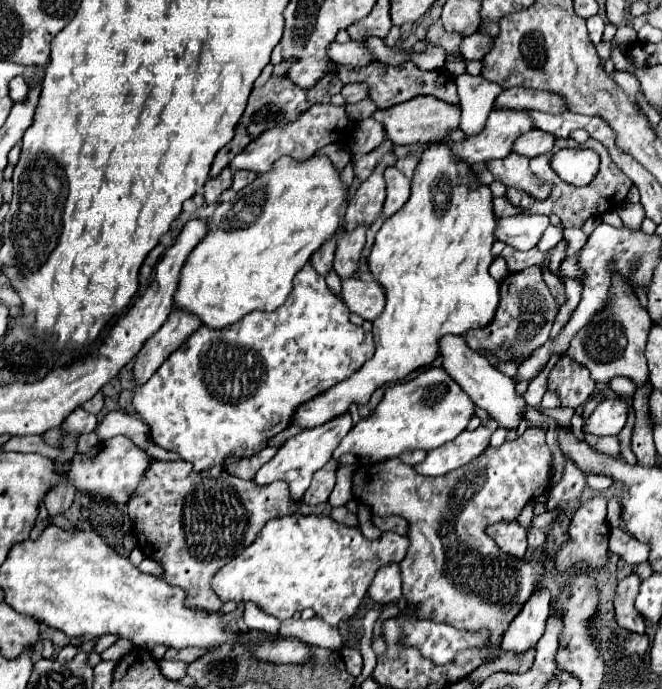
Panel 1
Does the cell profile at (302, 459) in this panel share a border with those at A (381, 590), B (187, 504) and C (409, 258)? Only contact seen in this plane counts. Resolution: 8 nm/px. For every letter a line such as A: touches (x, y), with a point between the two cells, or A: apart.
A: apart
B: touches (273, 482)
C: touches (326, 421)

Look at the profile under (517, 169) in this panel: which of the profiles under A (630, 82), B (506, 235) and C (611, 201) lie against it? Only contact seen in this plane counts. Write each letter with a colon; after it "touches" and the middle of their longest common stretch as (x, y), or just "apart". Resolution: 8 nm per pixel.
A: apart
B: apart
C: touches (530, 194)

